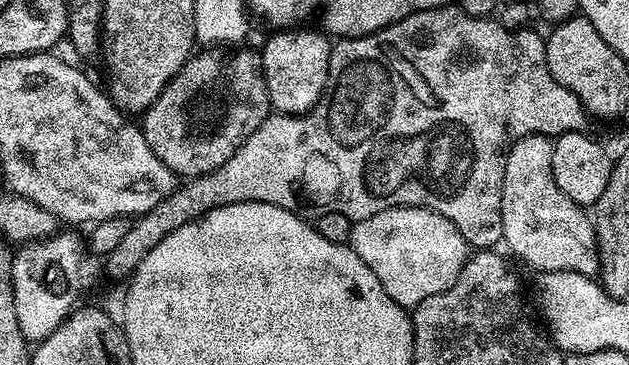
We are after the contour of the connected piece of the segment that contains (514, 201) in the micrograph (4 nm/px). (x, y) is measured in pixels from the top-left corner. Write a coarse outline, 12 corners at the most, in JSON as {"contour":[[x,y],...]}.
{"contour":[[553,141],[507,149],[505,245],[538,272],[598,272],[591,215],[552,176]]}

